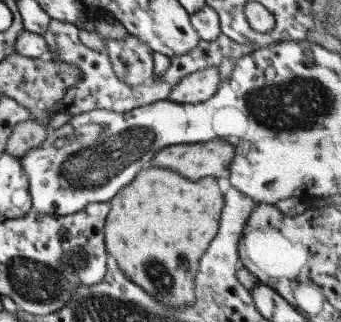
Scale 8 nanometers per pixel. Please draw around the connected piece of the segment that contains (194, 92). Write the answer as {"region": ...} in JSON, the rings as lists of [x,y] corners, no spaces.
{"region":[[[217,67],[201,68],[177,82],[169,91],[167,99],[179,104],[202,103],[215,94],[219,85]]]}

